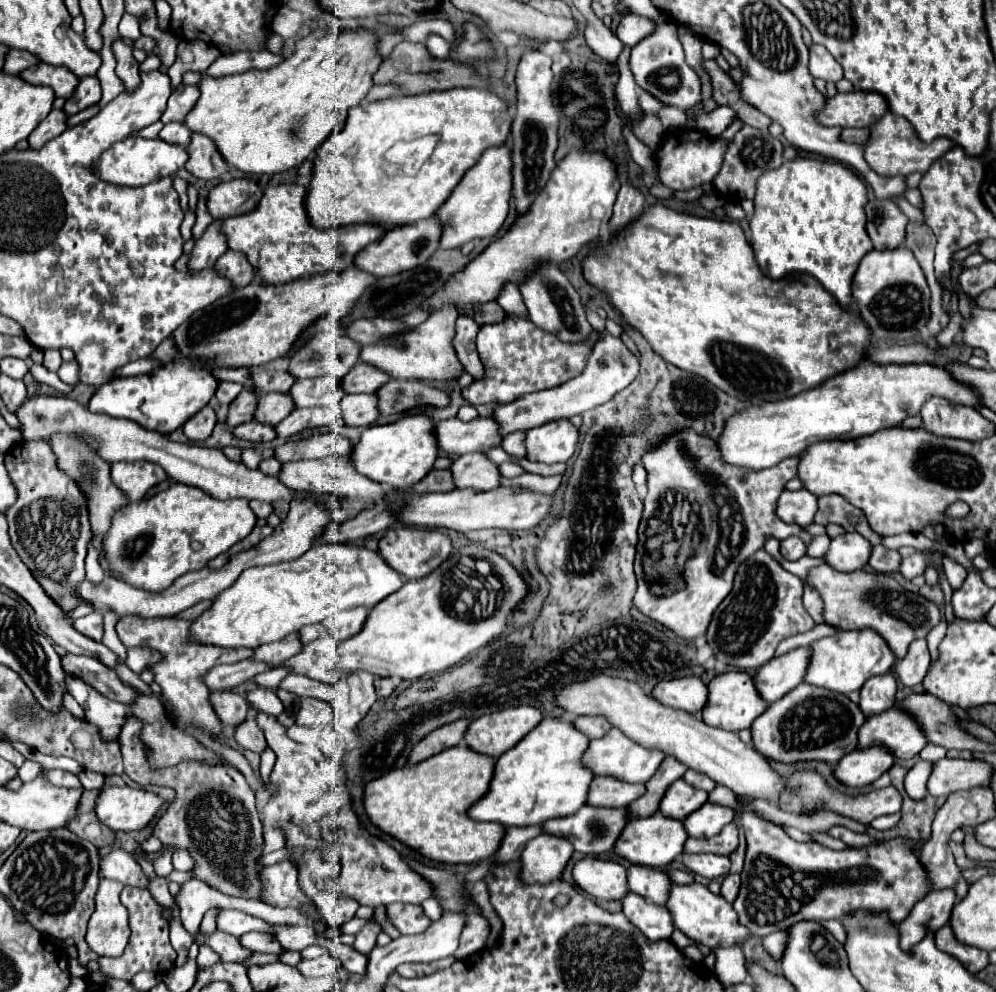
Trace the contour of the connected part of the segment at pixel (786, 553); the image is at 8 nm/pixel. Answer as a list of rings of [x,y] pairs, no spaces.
[[[790,536],[780,542],[780,554],[786,560],[800,560],[806,554],[806,544],[798,536]]]

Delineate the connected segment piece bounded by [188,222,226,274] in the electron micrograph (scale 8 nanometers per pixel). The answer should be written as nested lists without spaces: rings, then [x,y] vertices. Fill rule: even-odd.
[[[212,222],[208,226],[206,234],[194,244],[190,260],[188,260],[190,274],[214,266],[216,260],[226,252],[226,246],[222,246],[222,238],[218,238],[218,234],[214,234],[214,226],[218,226],[218,224],[222,224],[222,222]]]

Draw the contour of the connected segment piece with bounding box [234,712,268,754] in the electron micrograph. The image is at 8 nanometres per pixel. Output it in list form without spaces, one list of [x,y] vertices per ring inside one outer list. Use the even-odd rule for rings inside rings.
[[[252,712],[248,714],[248,720],[244,720],[242,724],[236,726],[236,732],[234,732],[234,740],[238,742],[238,746],[242,746],[244,750],[252,750],[256,754],[262,754],[268,744],[264,742],[264,734],[262,730],[258,728]]]

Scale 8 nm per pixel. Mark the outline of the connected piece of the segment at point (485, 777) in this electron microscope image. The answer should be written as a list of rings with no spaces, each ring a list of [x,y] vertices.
[[[460,742],[458,746],[452,746],[450,750],[444,750],[442,754],[436,754],[426,762],[418,762],[412,766],[406,764],[366,784],[364,790],[366,812],[372,824],[376,824],[380,830],[392,834],[394,838],[398,838],[400,842],[404,842],[406,846],[410,846],[412,850],[430,860],[446,864],[472,864],[486,860],[496,854],[506,828],[498,822],[476,822],[468,818],[468,808],[474,806],[488,792],[490,780],[494,776],[494,766],[496,758],[478,754],[470,750],[464,742]]]

